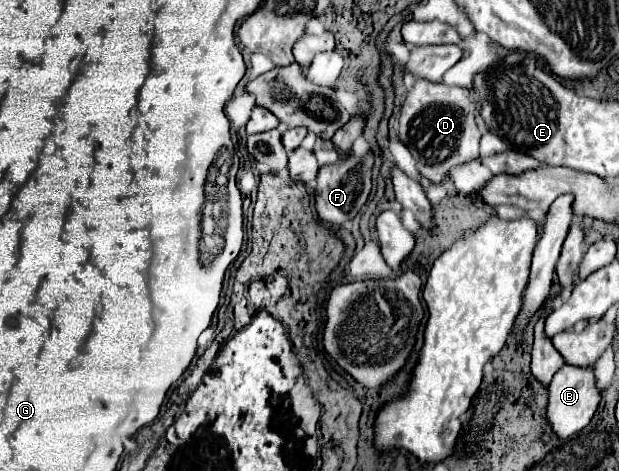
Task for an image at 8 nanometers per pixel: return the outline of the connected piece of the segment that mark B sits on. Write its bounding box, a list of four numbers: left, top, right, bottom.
[547,362,601,438]

